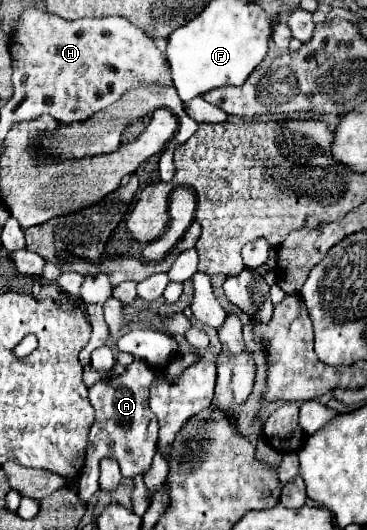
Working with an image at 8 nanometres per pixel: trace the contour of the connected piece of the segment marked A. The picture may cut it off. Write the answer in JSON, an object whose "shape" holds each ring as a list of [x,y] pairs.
{"shape":[[[134,361],[128,367],[128,371],[122,373],[120,377],[112,379],[112,383],[98,381],[92,387],[88,387],[88,399],[94,407],[96,419],[90,429],[90,437],[88,437],[90,447],[86,449],[86,467],[82,467],[82,477],[80,477],[78,497],[82,501],[88,501],[99,490],[99,464],[102,457],[116,457],[122,477],[126,478],[126,481],[132,481],[136,475],[144,475],[150,469],[154,453],[156,453],[156,441],[158,441],[158,419],[148,407],[148,391],[150,391],[152,381],[154,381],[154,371],[150,367],[146,367],[146,363]]]}

